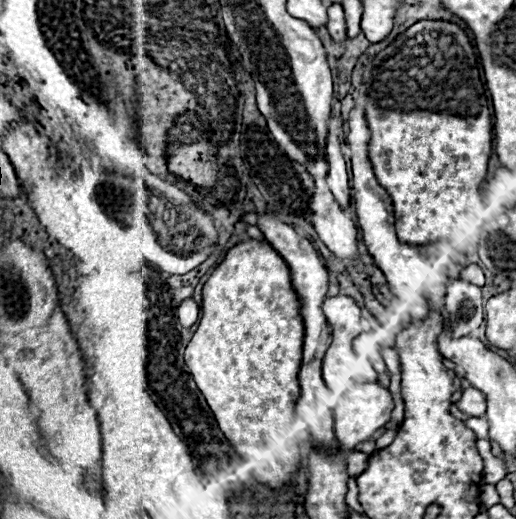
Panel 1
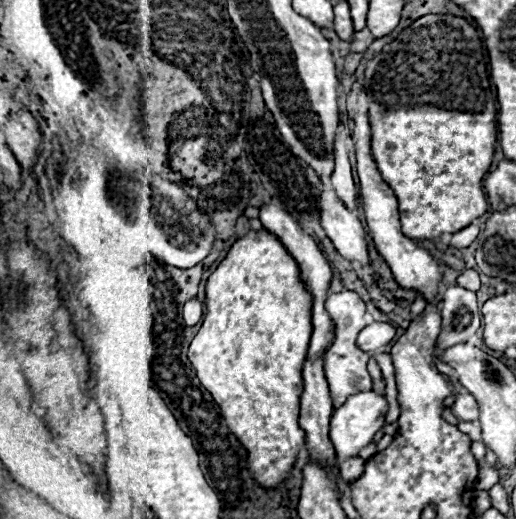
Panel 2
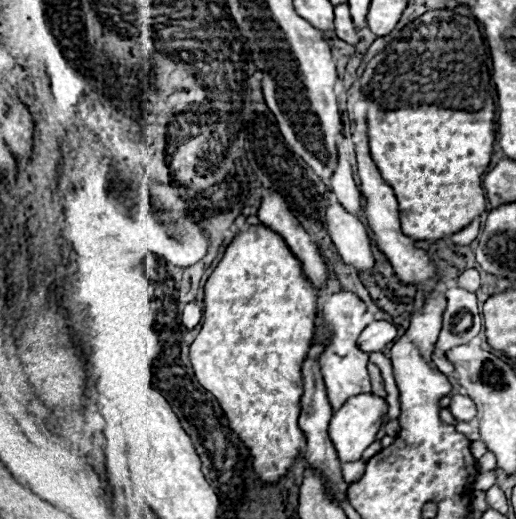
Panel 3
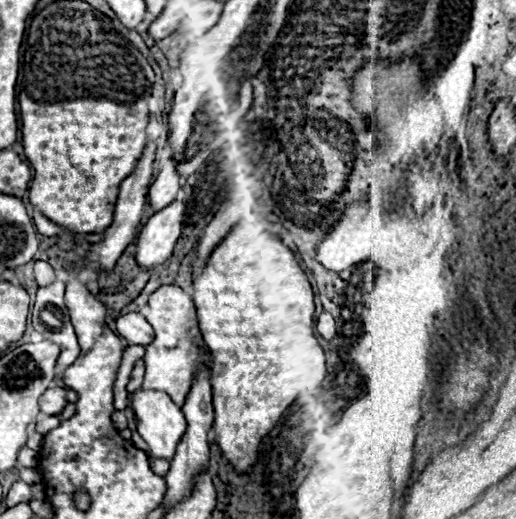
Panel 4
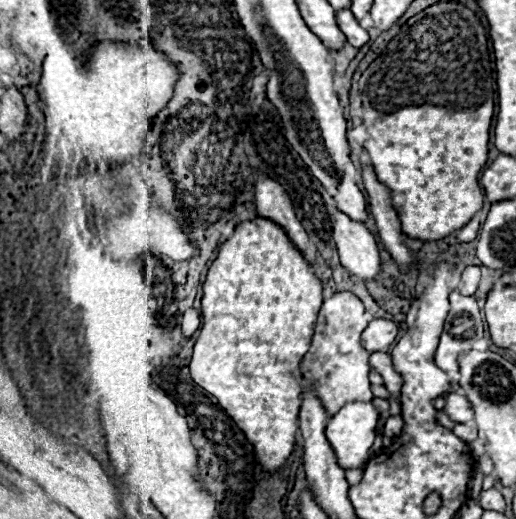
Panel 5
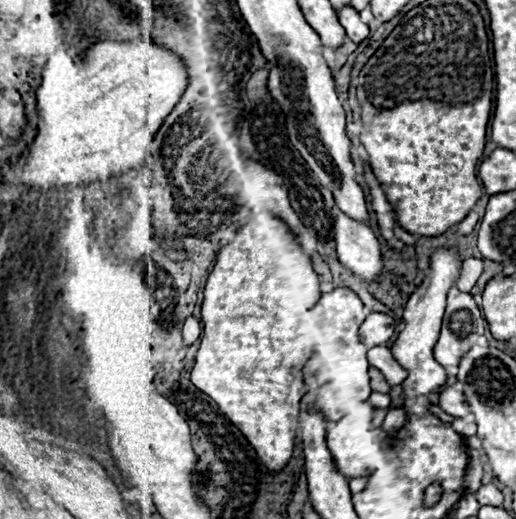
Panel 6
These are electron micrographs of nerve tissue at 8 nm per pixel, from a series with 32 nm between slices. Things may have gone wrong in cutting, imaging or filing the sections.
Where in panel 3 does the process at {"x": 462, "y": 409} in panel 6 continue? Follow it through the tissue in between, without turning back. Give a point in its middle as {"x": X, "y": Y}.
{"x": 464, "y": 409}

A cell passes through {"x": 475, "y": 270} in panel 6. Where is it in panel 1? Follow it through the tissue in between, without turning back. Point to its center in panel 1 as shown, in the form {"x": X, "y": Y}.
{"x": 474, "y": 274}

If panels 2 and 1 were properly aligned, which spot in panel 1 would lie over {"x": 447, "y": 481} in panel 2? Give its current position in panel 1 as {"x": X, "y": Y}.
{"x": 452, "y": 477}

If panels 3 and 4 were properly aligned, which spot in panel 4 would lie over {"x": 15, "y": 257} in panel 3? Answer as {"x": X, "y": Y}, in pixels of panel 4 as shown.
{"x": 502, "y": 264}

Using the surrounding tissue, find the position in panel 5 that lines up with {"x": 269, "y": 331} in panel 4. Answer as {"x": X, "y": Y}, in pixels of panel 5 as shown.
{"x": 247, "y": 339}

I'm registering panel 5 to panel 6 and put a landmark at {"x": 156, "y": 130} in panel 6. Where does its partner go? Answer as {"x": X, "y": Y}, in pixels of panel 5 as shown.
{"x": 154, "y": 125}

